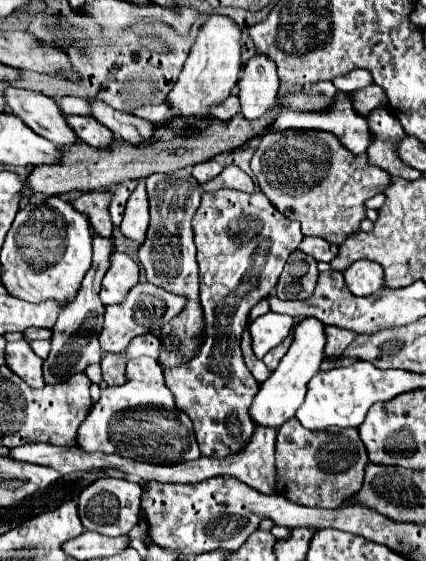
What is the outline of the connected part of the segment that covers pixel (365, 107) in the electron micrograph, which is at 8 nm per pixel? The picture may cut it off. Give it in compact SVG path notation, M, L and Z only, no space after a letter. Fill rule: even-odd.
M370 85L354 93L354 105L358 107L358 113L368 115L370 111L378 107L388 107L388 97L380 85Z

